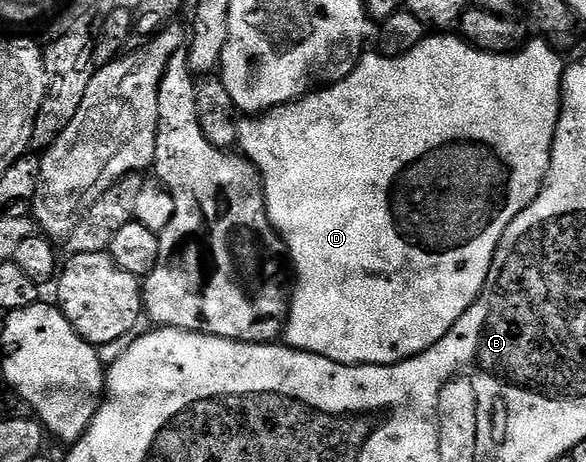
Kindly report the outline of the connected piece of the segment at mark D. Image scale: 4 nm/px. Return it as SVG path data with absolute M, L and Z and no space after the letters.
M452 35L432 36L436 37L425 36L408 54L404 54L401 57L384 57L379 51L365 52L364 56L360 58L360 62L354 67L354 71L350 75L346 75L346 79L342 79L336 85L317 88L309 93L307 97L300 98L299 101L291 101L289 105L280 105L277 109L269 109L263 115L252 115L247 119L241 120L240 140L238 142L239 152L247 157L252 162L253 167L260 173L260 182L264 185L264 198L268 208L268 217L272 220L272 228L280 234L280 238L284 241L291 268L292 265L296 268L296 281L294 277L294 288L291 290L288 302L288 316L282 329L283 340L292 349L301 349L307 353L322 355L334 363L342 363L343 365L397 365L399 361L405 361L430 347L434 347L434 343L441 341L452 330L454 323L458 323L458 319L462 319L464 312L478 300L480 293L484 290L492 260L498 251L498 243L502 239L506 227L510 227L510 223L514 223L516 216L539 195L540 189L544 186L544 177L550 167L552 144L554 143L554 135L560 118L562 79L566 68L566 61L560 58L563 56L547 40L544 40L545 42L535 41L535 39L529 40L524 48L517 49L514 53L485 53L483 49L469 45L467 41L456 35L453 35L453 37L448 37Z

